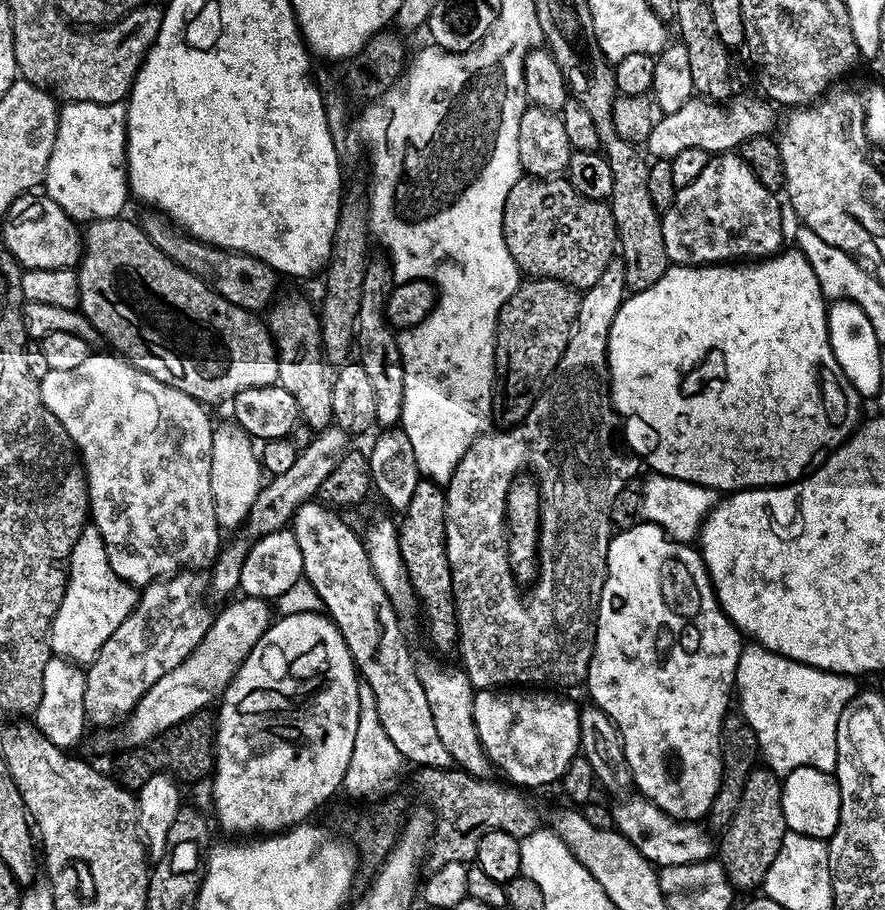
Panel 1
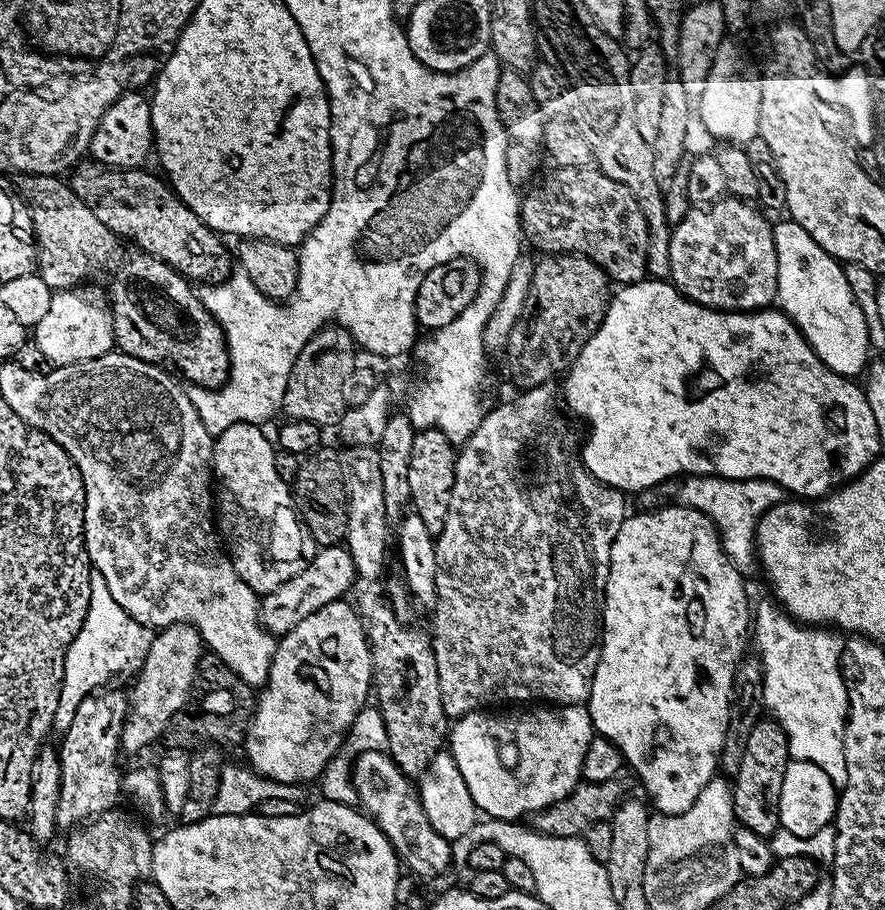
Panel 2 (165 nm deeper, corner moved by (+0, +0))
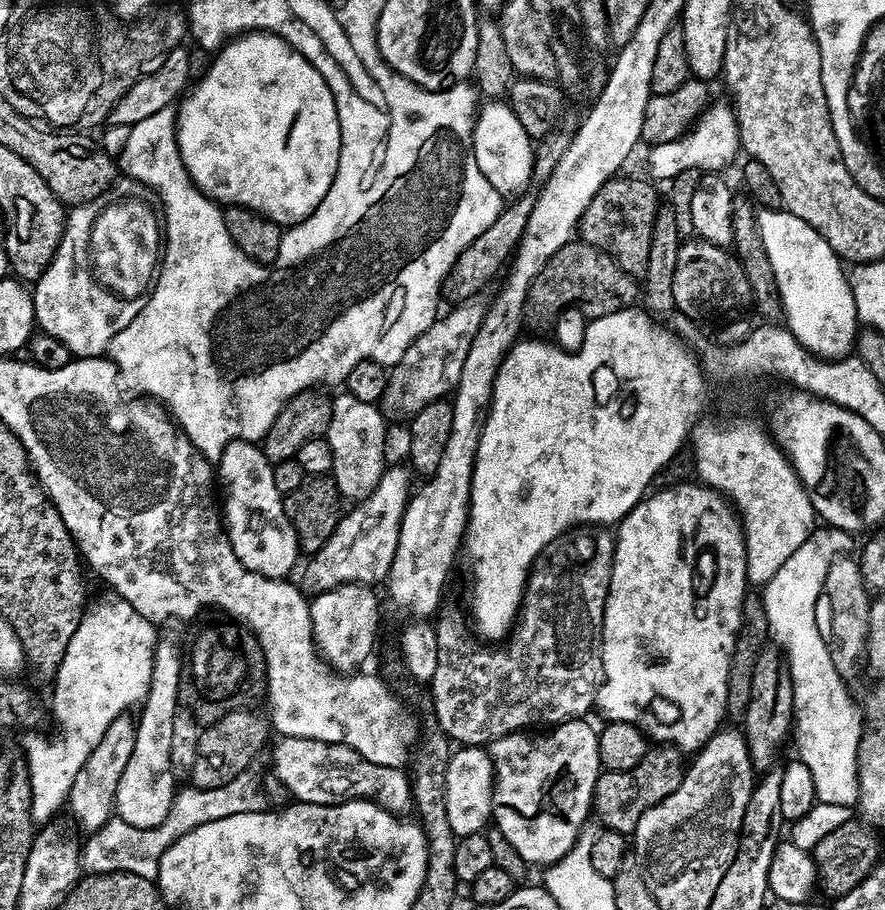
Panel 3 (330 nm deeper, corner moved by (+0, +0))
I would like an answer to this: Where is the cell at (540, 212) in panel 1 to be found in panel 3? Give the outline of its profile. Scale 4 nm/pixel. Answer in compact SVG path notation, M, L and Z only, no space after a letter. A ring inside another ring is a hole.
M613 178L600 187L592 205L580 219L578 236L583 243L592 244L613 256L633 276L642 278L648 269L656 211L661 208L662 200L656 197L655 183L620 179Z

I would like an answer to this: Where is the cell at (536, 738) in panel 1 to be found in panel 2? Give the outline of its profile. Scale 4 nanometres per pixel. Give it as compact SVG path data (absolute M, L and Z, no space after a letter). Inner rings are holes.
M566 704L529 708L529 712L509 716L499 716L496 710L471 712L451 725L452 757L458 762L470 798L485 817L513 822L531 817L533 812L566 798L581 783L582 758L594 735L587 707Z

